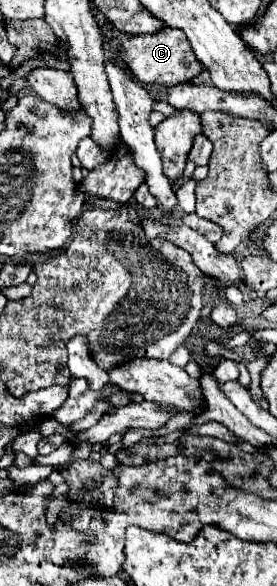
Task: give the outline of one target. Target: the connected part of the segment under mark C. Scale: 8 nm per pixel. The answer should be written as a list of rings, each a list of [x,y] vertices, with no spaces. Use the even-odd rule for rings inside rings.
[[[164,27],[158,33],[130,37],[122,45],[122,59],[140,83],[154,83],[164,87],[186,83],[204,71],[204,65],[200,65],[200,61],[192,53],[192,47],[188,45],[184,33],[172,27]]]

